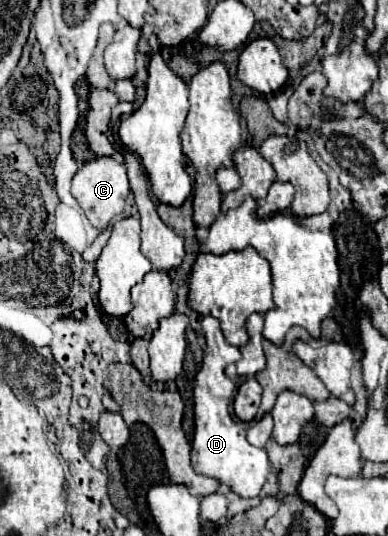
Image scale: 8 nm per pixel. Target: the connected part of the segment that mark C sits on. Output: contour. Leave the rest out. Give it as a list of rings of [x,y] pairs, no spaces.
[[[95,157],[93,161],[85,163],[73,177],[71,181],[71,193],[79,201],[81,209],[89,217],[91,225],[99,231],[103,231],[117,215],[123,213],[125,209],[125,199],[131,193],[129,189],[129,179],[127,171],[121,163],[117,163],[111,157]]]

